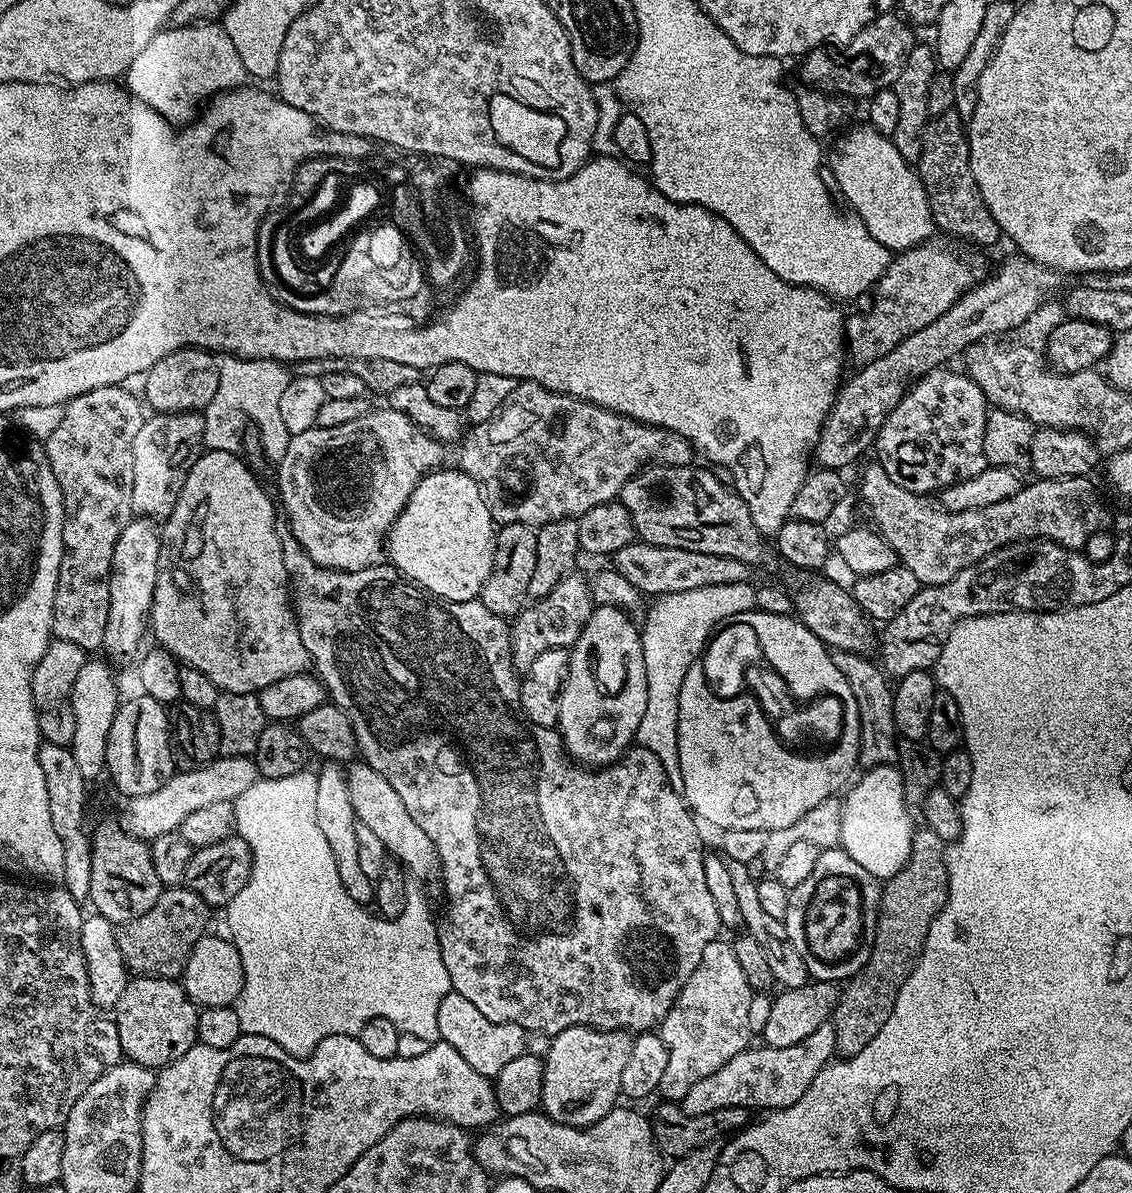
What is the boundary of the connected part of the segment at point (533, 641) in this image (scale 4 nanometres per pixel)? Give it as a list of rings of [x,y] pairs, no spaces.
[[[569,574],[550,590],[541,600],[532,600],[510,624],[512,643],[514,645],[514,663],[517,669],[527,670],[538,658],[538,654],[555,648],[571,649],[572,645],[582,634],[586,622],[590,618],[594,601],[590,591],[590,584],[577,574]]]

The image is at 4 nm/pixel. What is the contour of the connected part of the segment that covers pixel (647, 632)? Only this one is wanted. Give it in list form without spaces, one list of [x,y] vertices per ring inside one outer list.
[[[747,584],[702,586],[685,592],[667,592],[659,597],[648,612],[640,628],[642,658],[646,662],[646,711],[634,737],[639,747],[650,750],[668,775],[668,781],[682,789],[682,774],[678,762],[678,698],[682,682],[690,666],[699,658],[713,632],[721,622],[734,614],[750,612],[756,608],[756,588]]]

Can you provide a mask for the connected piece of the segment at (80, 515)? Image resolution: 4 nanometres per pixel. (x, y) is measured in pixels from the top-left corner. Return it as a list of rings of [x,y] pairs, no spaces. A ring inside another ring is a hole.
[[[111,384],[75,396],[63,409],[54,434],[43,441],[64,499],[64,553],[54,594],[52,635],[82,646],[88,654],[104,647],[114,542],[134,516],[134,438],[142,430],[146,408],[137,393],[126,389]]]

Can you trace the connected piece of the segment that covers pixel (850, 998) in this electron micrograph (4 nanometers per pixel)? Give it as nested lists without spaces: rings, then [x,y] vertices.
[[[917,827],[912,834],[912,853],[906,866],[902,866],[902,870],[898,870],[898,874],[883,881],[880,890],[880,913],[876,915],[876,937],[872,943],[870,958],[866,962],[866,966],[862,966],[862,970],[843,985],[844,992],[842,988],[836,1001],[836,1009],[832,1012],[831,1023],[836,1029],[836,1051],[841,1057],[856,1056],[858,1050],[870,1046],[874,1034],[878,1034],[878,1030],[882,1030],[886,1018],[890,1018],[890,1010],[894,1010],[898,990],[902,986],[902,982],[906,982],[906,978],[914,970],[914,966],[922,954],[930,922],[937,912],[942,910],[948,897],[948,875],[944,865],[945,847],[946,842],[942,838],[938,838],[938,834],[934,834],[932,828]]]

